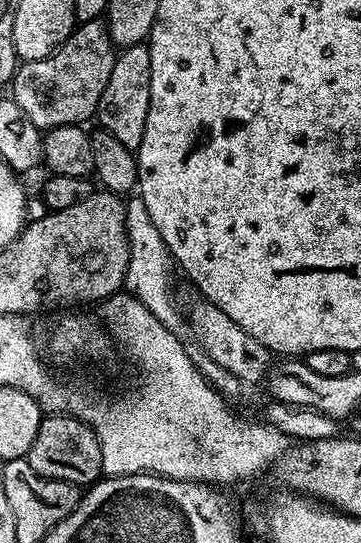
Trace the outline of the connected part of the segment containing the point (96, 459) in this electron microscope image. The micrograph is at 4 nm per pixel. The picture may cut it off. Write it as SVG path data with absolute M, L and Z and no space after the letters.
M48 415L38 427L38 435L34 439L34 447L28 452L28 462L34 471L43 477L69 481L77 487L88 487L101 480L102 447L95 429L78 417L71 415Z

